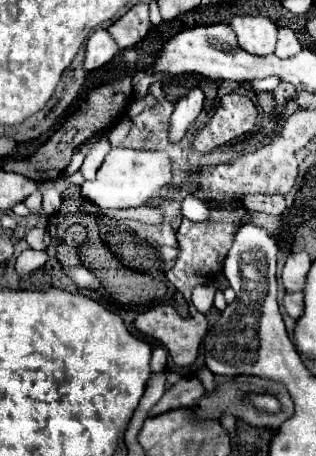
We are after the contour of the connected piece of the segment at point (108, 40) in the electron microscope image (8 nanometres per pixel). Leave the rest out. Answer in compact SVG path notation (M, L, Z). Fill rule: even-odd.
M96 29L92 33L92 37L88 39L88 45L86 45L86 61L84 61L84 67L88 71L98 69L98 67L106 65L118 51L120 49L118 49L116 41L110 37L108 31L106 29Z

